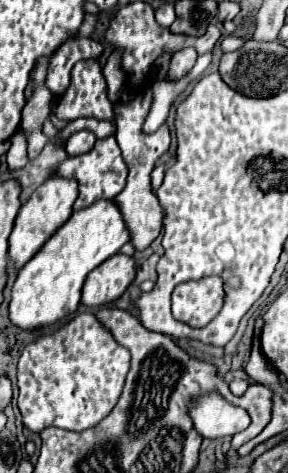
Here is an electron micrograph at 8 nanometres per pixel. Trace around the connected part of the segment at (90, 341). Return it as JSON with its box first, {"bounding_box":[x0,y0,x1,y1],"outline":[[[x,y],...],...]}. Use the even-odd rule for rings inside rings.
{"bounding_box":[17,314,130,432],"outline":[[[77,314],[55,334],[29,344],[19,358],[17,386],[23,426],[31,432],[49,426],[83,432],[97,426],[117,404],[130,362],[129,350],[111,338],[95,314]]]}

